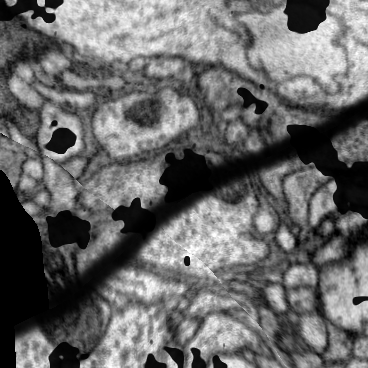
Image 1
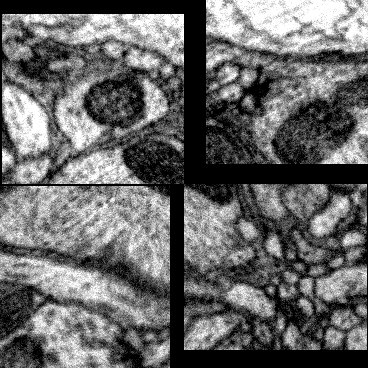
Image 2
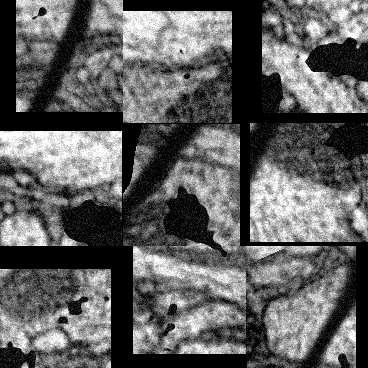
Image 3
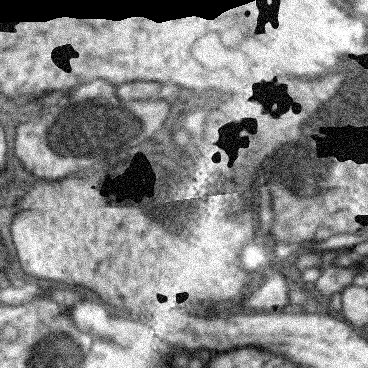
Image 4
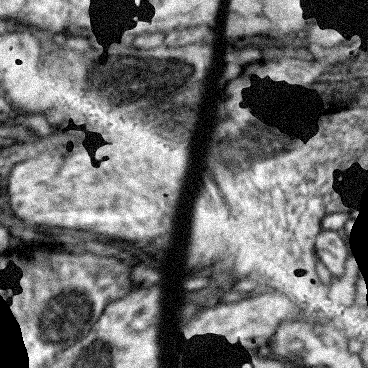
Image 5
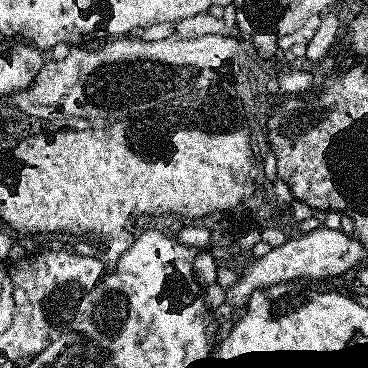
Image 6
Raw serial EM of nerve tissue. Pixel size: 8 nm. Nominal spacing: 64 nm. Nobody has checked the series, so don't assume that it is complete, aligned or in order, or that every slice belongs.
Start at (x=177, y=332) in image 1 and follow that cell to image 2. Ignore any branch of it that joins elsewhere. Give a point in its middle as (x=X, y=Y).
(x=155, y=355)

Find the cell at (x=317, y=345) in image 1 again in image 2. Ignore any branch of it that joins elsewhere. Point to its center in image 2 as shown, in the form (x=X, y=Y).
(x=304, y=306)

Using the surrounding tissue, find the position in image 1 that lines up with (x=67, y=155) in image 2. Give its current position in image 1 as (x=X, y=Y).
(x=97, y=158)

